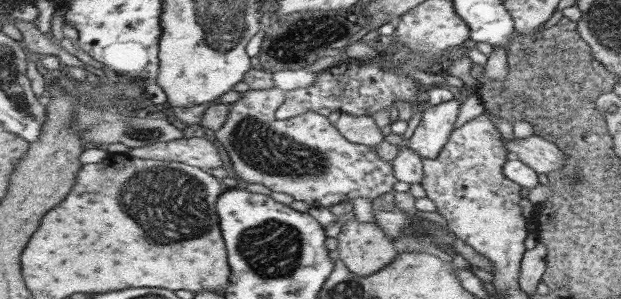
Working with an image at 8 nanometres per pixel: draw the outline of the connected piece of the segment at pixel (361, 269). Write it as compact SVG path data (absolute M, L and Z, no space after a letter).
M350 220L343 224L336 239L339 259L360 277L382 271L399 257L394 241L375 222Z

